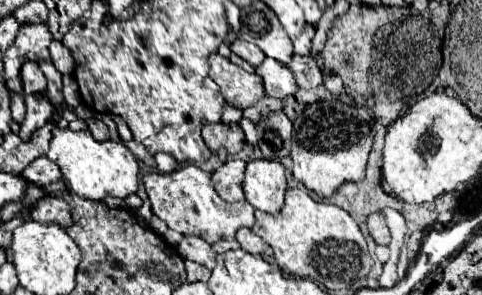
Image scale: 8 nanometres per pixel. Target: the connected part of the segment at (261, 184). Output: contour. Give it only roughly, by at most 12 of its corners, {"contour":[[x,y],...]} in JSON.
{"contour":[[281,162],[247,164],[243,194],[279,214],[287,180]]}

